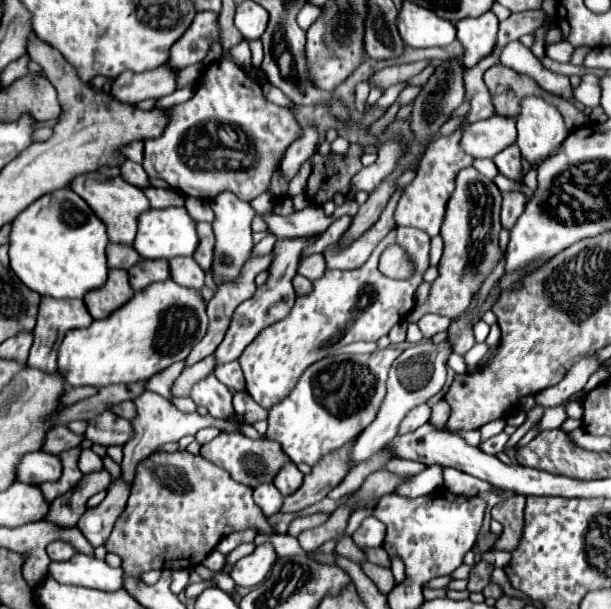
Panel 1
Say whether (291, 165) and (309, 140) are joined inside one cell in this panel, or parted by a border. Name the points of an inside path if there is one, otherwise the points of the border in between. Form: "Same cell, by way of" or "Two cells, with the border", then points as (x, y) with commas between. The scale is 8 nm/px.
Same cell, by way of (299, 158)

